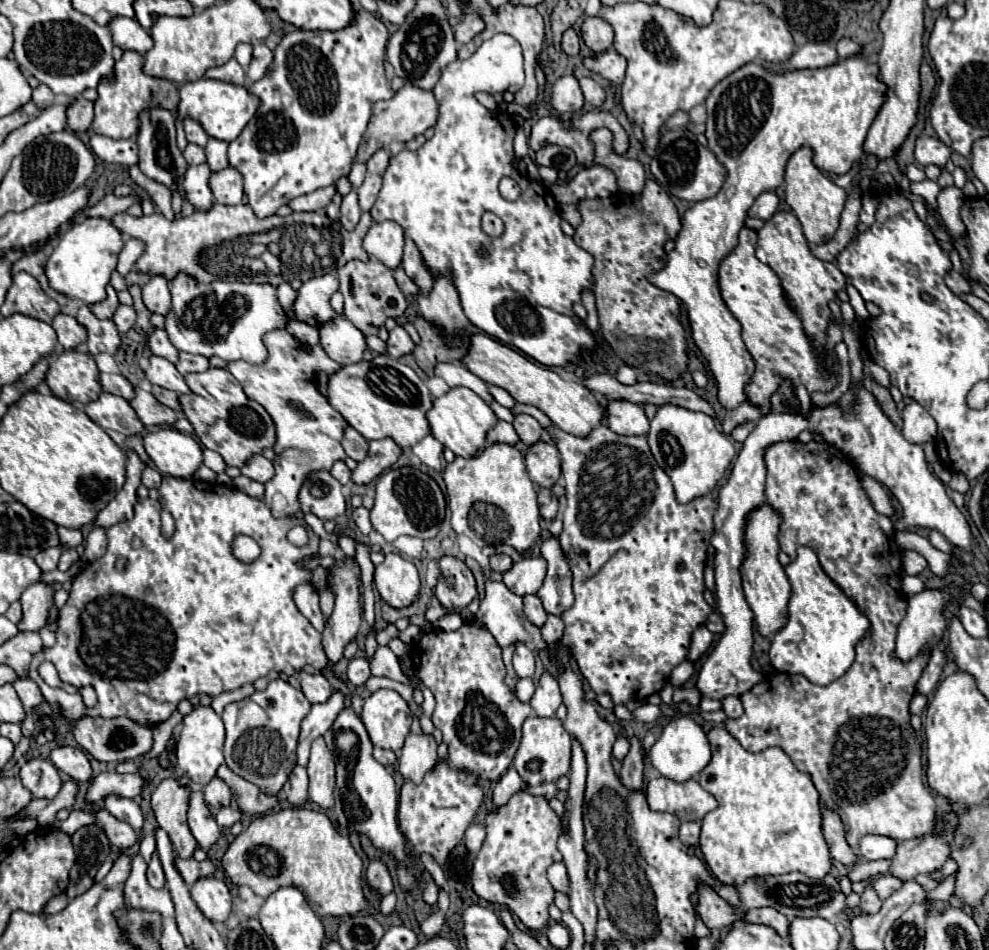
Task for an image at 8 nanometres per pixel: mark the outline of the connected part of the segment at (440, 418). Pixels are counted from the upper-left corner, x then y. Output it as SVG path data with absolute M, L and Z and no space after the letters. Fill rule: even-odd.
M454 387L444 397L434 399L432 409L426 413L432 435L460 457L474 457L486 447L486 433L498 423L498 417L474 391L466 387Z

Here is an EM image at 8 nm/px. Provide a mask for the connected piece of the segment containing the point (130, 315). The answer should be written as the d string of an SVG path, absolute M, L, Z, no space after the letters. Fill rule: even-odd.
M120 305L120 307L116 309L112 321L116 323L116 327L118 327L120 333L128 333L128 329L136 323L136 311L134 311L134 307Z

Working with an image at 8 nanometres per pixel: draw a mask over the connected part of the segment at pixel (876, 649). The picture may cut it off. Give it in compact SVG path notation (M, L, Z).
M780 441L780 443L772 443L766 447L764 451L764 463L766 463L766 469L768 469L768 475L766 475L766 503L770 503L770 507L774 511L778 511L782 515L782 523L780 523L780 529L778 529L778 545L780 549L790 557L791 560L795 559L797 555L797 548L800 546L810 547L818 553L820 561L822 561L822 567L824 571L842 587L842 591L852 597L856 601L856 605L864 611L864 615L870 619L872 623L872 629L870 633L866 635L866 639L862 643L856 645L856 659L852 663L852 667L844 673L844 677L840 677L838 681L826 685L826 687L819 687L818 685L810 683L806 677L802 675L790 675L790 673L776 673L772 677L766 677L762 681L762 685L756 685L754 689L750 689L750 693L744 693L740 699L742 699L742 705L744 705L744 715L740 719L728 719L726 721L726 729L732 737L736 737L740 741L740 745L748 751L764 751L768 747L774 747L778 745L780 749L784 749L788 753L788 757L794 761L794 765L798 765L798 769L806 771L812 775L812 781L816 785L816 789L820 791L820 799L824 801L824 805L832 811L836 811L840 817L842 817L842 823L844 823L844 829L846 829L846 839L848 839L848 845L858 851L858 841L864 837L864 835L884 835L884 837L890 837L894 841L906 841L906 839L920 839L924 835L932 835L936 833L938 825L940 825L940 819L936 815L936 801L932 797L930 791L926 791L924 783L922 783L922 751L920 751L920 745L916 741L916 733L914 729L910 727L910 699L914 697L916 693L916 681L918 677L922 675L922 669L926 667L926 661L930 657L930 653L920 653L918 657L914 657L914 661L910 661L910 665L902 665L902 661L894 661L894 641L896 641L896 629L898 629L898 623L904 619L906 615L906 599L902 595L902 585L900 585L900 579L902 579L902 551L900 547L896 545L894 541L894 529L892 529L892 521L888 517L882 517L874 511L868 495L864 493L862 485L860 485L860 479L854 471L854 467L850 465L848 459L844 459L844 455L834 449L832 445L828 443L816 443L816 441L810 441L810 443L798 443L798 441Z

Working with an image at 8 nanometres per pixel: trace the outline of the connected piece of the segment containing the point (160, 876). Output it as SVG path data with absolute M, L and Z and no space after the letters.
M154 853L152 855L152 861L148 863L148 883L154 889L162 889L166 885L166 877L164 877L164 871L162 871L162 865L160 865L160 859L158 859L158 853Z

